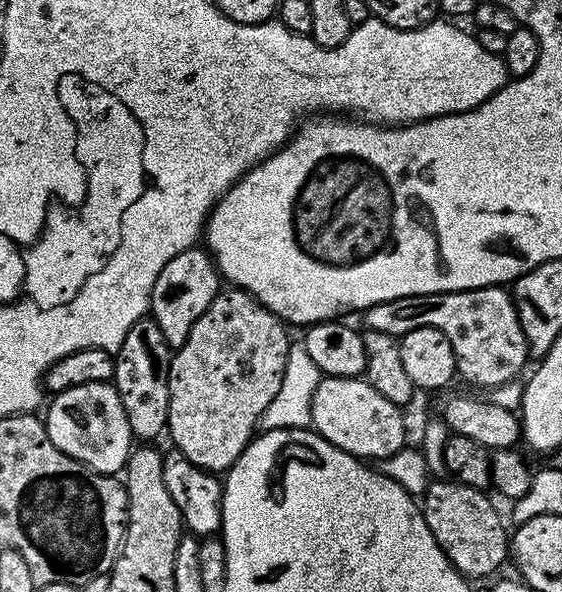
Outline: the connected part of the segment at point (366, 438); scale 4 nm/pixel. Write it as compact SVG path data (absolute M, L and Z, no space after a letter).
M325 376L313 394L310 420L313 430L350 455L377 461L397 453L406 445L403 410L361 378Z

